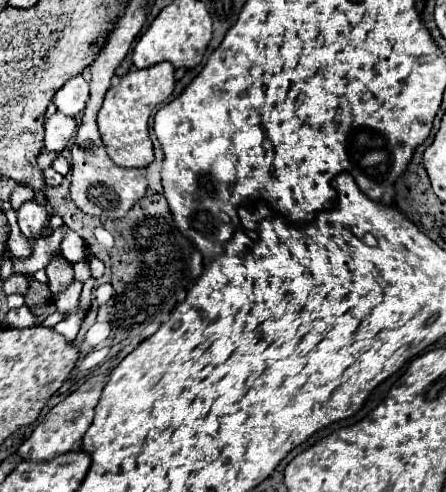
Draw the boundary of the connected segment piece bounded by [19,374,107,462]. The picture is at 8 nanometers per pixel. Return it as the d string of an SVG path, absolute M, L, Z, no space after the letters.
M95 374L91 376L87 382L83 382L75 392L67 394L57 406L53 406L45 418L35 426L33 434L19 446L19 456L23 460L49 460L55 458L59 454L65 454L69 450L73 450L73 444L83 438L83 434L87 432L87 426L93 422L93 410L99 402L99 396L103 392L107 384L107 378L103 374Z

